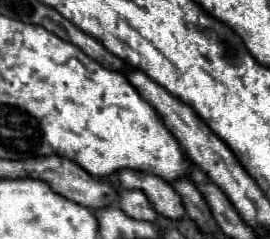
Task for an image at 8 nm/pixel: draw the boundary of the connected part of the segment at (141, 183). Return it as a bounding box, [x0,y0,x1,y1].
[120,170,184,220]

